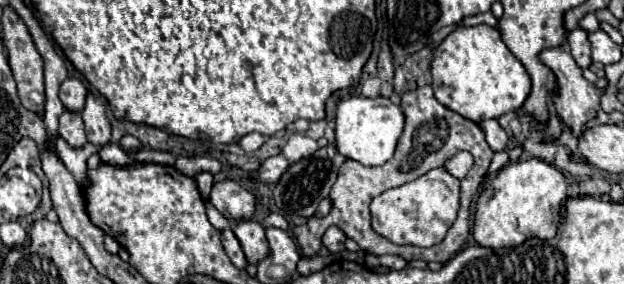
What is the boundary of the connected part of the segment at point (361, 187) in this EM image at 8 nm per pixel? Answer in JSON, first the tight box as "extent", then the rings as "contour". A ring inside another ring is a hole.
{"extent":[294,85,494,263],"contour":[[[430,85],[418,87],[414,91],[406,91],[402,95],[400,107],[402,107],[402,111],[406,115],[406,127],[404,127],[404,133],[402,133],[402,139],[400,139],[400,143],[396,147],[394,157],[388,163],[384,163],[382,167],[366,167],[366,165],[360,165],[358,161],[346,159],[344,165],[340,167],[338,179],[336,179],[336,183],[332,185],[332,191],[330,191],[330,197],[332,197],[332,203],[334,203],[332,211],[322,219],[314,217],[306,225],[294,227],[294,237],[296,237],[296,241],[298,241],[300,249],[302,249],[302,257],[314,257],[320,251],[322,235],[332,225],[342,229],[346,237],[354,239],[364,253],[372,253],[372,255],[398,255],[398,257],[404,257],[406,261],[422,259],[422,261],[446,263],[462,249],[462,245],[464,245],[464,241],[466,241],[466,237],[470,233],[470,201],[472,201],[478,185],[482,183],[482,179],[484,179],[484,175],[488,171],[488,165],[490,165],[490,161],[494,157],[494,151],[488,147],[488,143],[486,143],[486,139],[482,135],[482,129],[476,123],[460,117],[454,111],[448,111],[440,101],[436,101],[432,97],[432,87]],[[458,151],[472,153],[474,167],[462,179],[462,195],[460,195],[458,219],[450,227],[446,239],[436,247],[422,249],[422,247],[412,247],[412,245],[400,247],[400,245],[394,245],[388,239],[380,237],[372,229],[370,219],[366,219],[366,215],[370,213],[368,205],[370,205],[372,197],[380,195],[380,193],[384,193],[384,191],[388,191],[392,187],[400,187],[400,185],[404,185],[408,181],[414,181],[416,177],[422,177],[430,169],[442,167],[442,163],[448,157],[456,155]]]}

